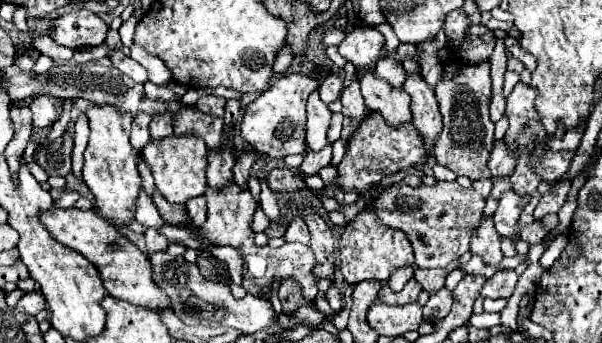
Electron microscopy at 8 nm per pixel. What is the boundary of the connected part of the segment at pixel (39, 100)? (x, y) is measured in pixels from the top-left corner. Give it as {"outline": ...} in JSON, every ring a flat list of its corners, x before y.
{"outline":[[34,96,30,102,30,110,34,114,34,126,48,128,62,116,62,98,54,96]]}

